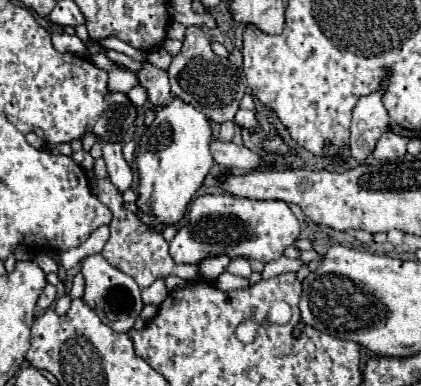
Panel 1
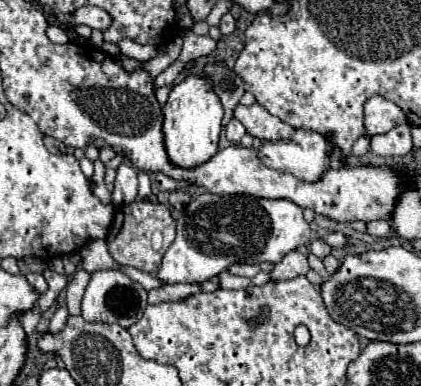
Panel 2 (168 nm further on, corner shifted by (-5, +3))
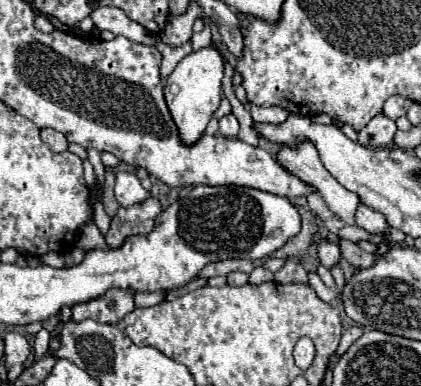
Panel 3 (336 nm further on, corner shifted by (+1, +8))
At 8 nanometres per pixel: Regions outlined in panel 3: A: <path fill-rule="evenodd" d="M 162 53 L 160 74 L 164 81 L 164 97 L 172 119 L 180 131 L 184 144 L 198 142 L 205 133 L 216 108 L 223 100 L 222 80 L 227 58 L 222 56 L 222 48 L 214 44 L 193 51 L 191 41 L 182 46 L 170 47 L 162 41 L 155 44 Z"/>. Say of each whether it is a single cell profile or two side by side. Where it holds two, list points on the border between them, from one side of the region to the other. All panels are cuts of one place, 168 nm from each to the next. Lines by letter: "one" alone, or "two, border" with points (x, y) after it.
A: two, border (193, 51), (190, 51), (173, 68), (165, 81)

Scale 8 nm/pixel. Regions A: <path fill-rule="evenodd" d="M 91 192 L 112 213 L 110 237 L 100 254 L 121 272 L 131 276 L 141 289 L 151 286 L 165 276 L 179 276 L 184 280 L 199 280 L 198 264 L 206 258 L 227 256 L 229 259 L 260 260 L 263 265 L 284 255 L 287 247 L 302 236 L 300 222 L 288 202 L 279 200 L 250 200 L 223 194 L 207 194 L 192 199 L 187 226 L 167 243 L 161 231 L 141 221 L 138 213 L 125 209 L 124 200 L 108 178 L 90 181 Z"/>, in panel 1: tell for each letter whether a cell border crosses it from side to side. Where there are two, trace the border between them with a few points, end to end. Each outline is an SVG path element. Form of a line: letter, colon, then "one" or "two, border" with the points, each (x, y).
A: two, border (170, 243), (167, 250), (170, 258), (175, 263), (193, 264), (196, 266)

